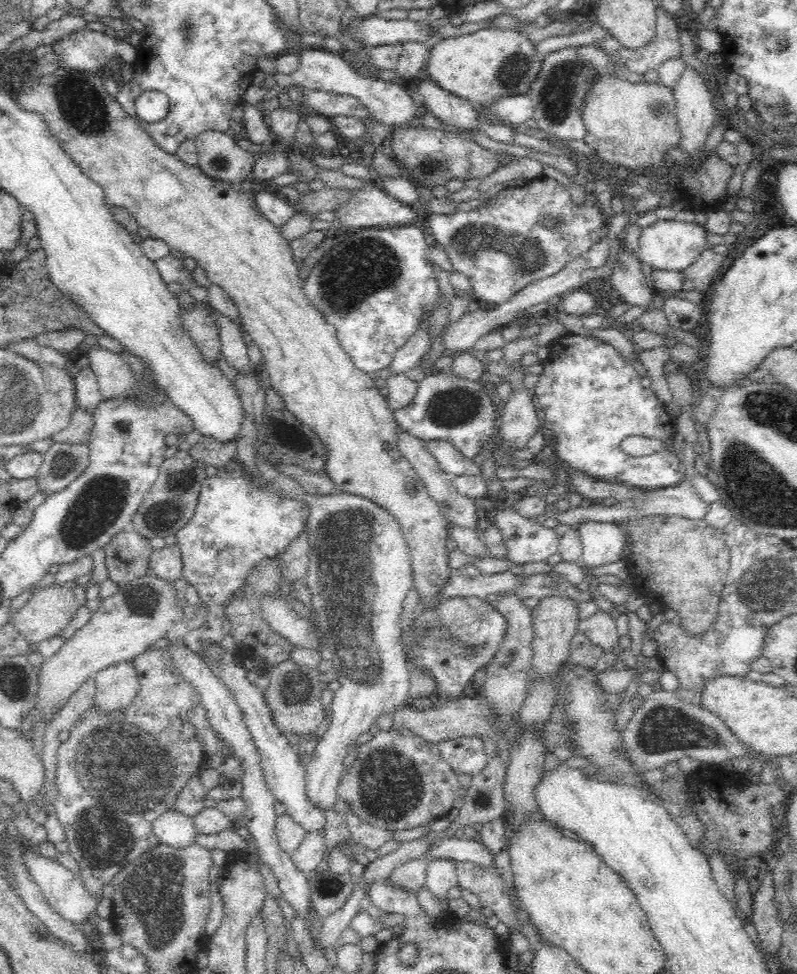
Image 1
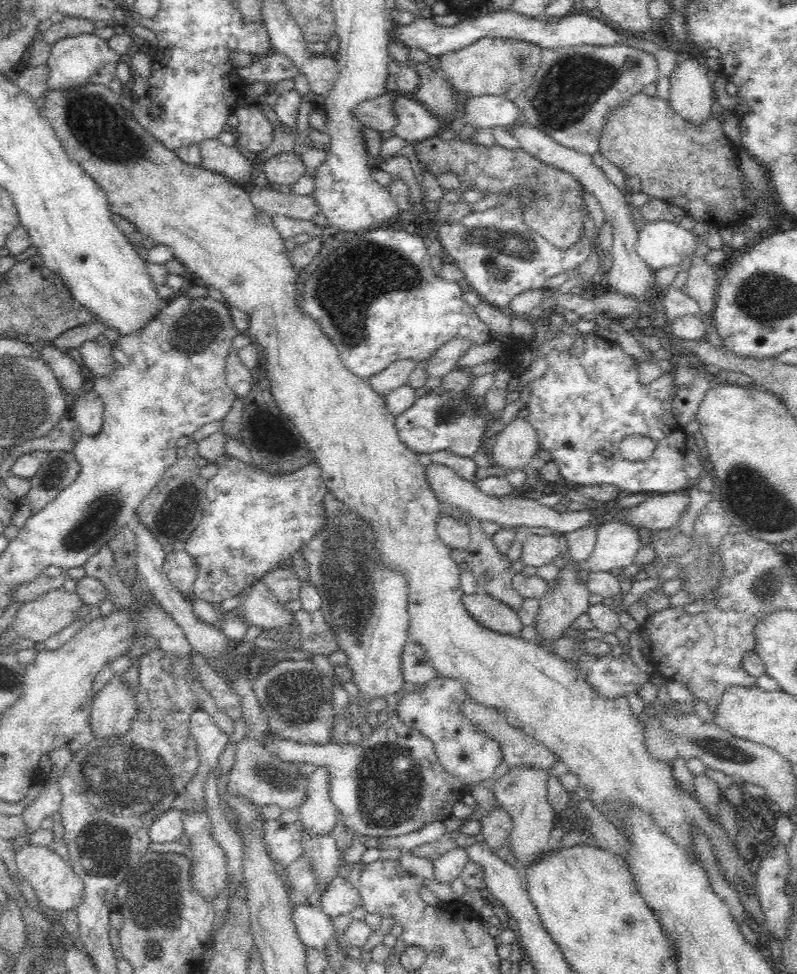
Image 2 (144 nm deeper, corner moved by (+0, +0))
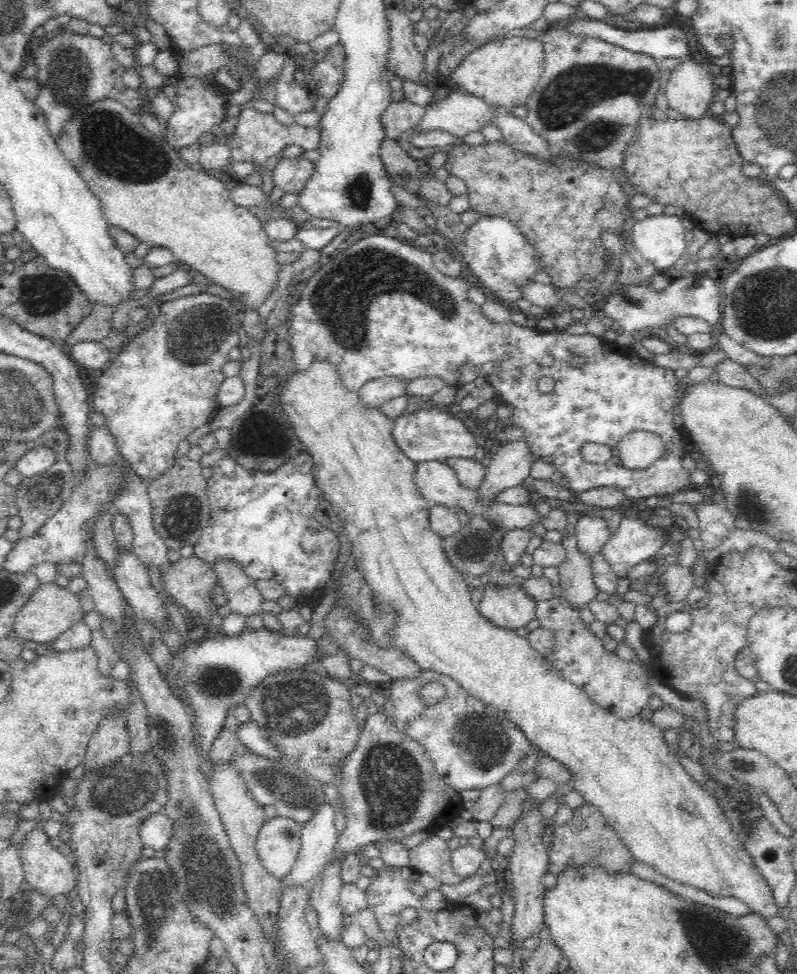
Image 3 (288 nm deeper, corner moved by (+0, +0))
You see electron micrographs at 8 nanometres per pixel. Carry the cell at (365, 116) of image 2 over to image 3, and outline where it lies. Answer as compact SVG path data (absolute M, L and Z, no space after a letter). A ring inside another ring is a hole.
M402 100L402 102L392 102L380 122L382 122L382 128L384 128L384 134L388 136L388 140L398 140L402 134L406 134L408 130L414 130L420 126L424 114L426 114L428 108L424 106L418 106L414 102L408 102L408 100Z

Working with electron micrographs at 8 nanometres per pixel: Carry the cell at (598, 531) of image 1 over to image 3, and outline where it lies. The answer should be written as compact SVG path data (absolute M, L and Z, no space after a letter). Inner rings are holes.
M644 516L624 518L614 536L610 534L608 544L600 550L600 554L606 558L612 570L624 578L636 564L656 558L666 544L670 544L668 530L646 524Z

